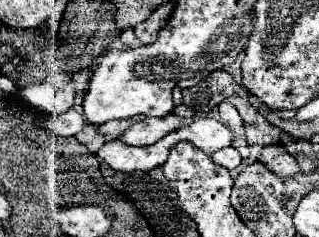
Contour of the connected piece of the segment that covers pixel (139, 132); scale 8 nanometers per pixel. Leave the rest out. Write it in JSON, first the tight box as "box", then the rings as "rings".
{"box":[121,111,183,145],"rings":[[[175,111],[165,117],[147,117],[135,123],[129,131],[125,131],[121,135],[121,141],[125,141],[127,145],[153,145],[167,133],[173,133],[181,127],[183,127],[183,121]]]}

